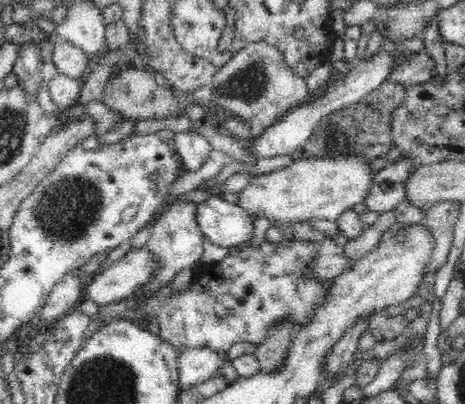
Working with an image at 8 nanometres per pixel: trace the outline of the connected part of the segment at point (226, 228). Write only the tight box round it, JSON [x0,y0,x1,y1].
[195,196,254,247]

